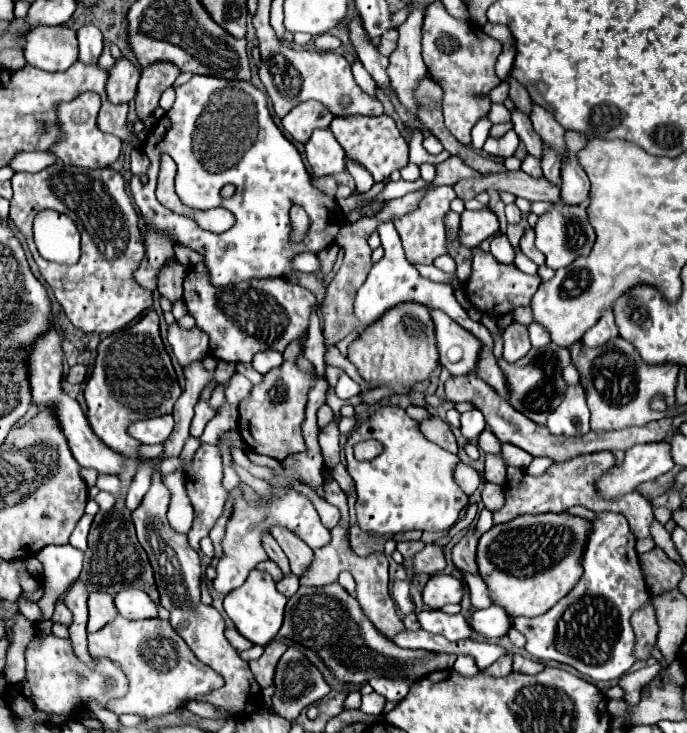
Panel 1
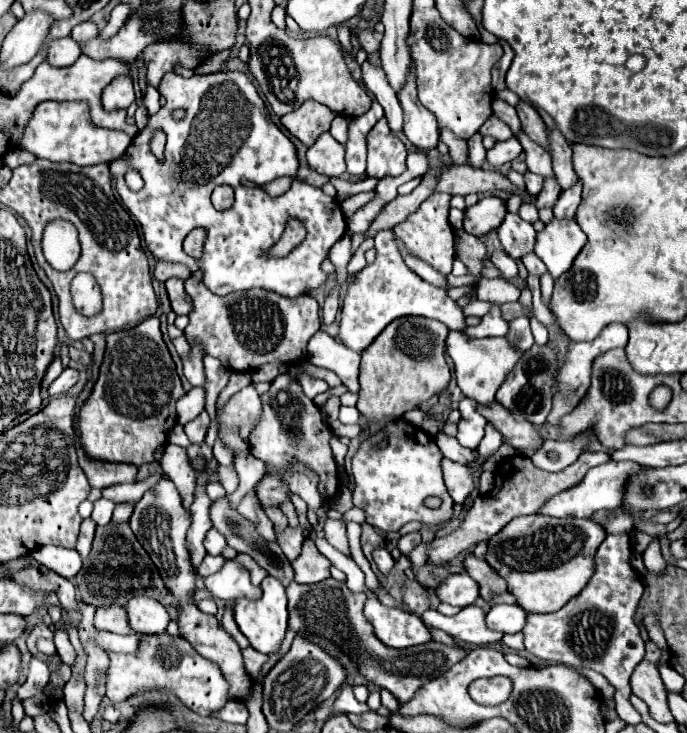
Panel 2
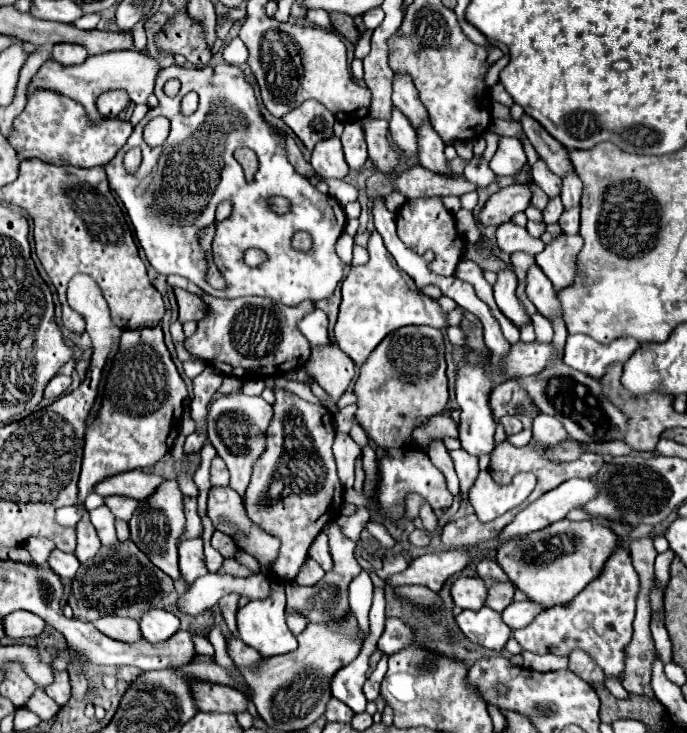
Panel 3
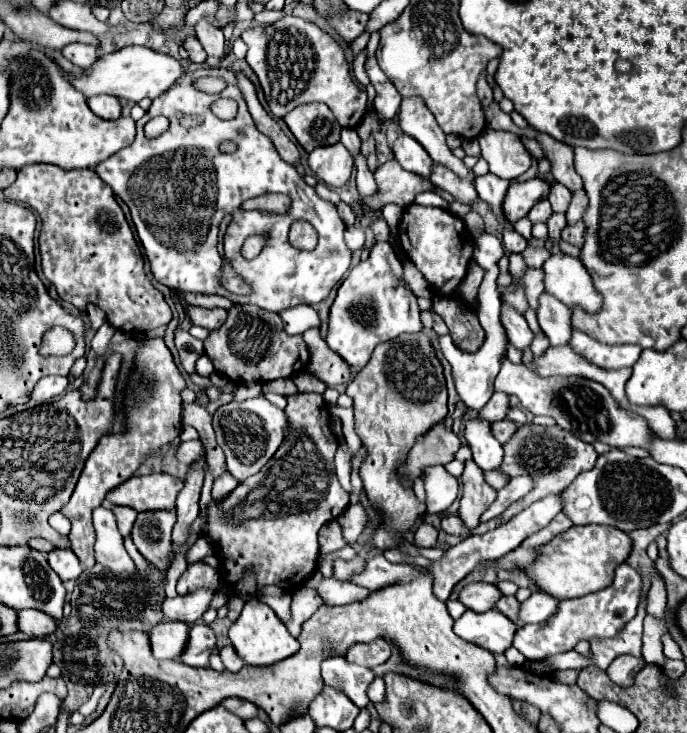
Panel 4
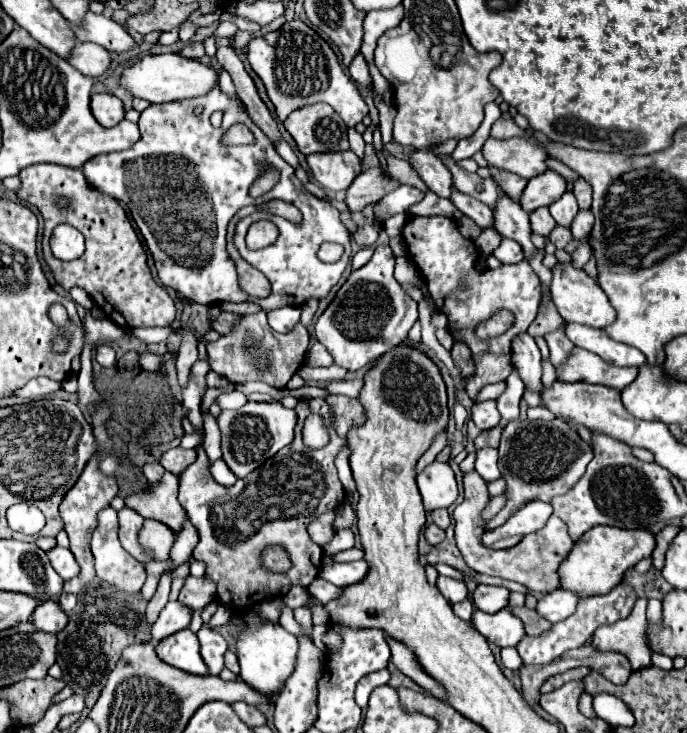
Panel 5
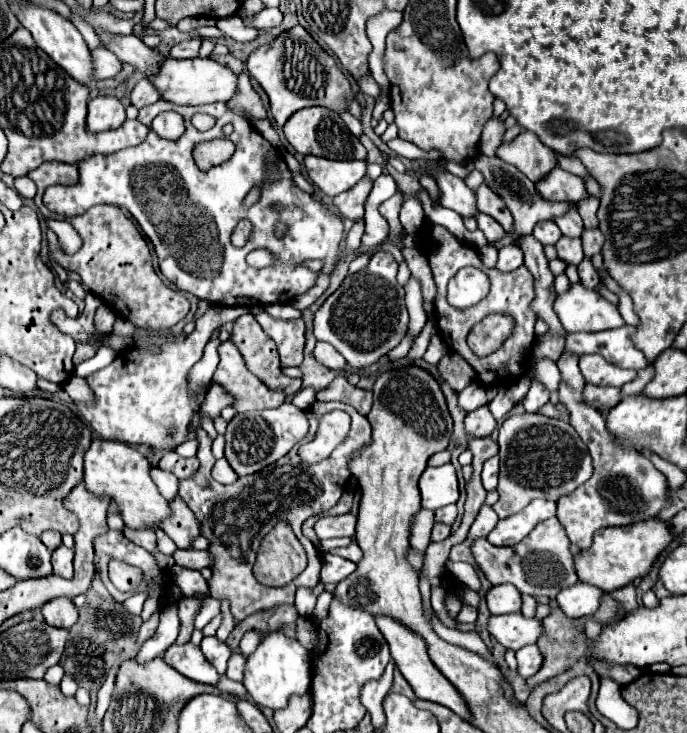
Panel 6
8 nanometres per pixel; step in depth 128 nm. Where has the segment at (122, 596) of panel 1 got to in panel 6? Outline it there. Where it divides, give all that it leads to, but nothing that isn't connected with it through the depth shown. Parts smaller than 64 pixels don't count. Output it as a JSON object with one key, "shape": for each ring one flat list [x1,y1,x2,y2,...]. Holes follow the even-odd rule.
{"shape":[[172,644,166,654,164,660,178,670,182,676,200,682,200,684,210,684,216,686,220,680,220,674,216,672,216,668,212,668,212,664,208,664,208,660,204,660,204,654,200,652,198,646,194,644,184,644,184,646,176,646]]}

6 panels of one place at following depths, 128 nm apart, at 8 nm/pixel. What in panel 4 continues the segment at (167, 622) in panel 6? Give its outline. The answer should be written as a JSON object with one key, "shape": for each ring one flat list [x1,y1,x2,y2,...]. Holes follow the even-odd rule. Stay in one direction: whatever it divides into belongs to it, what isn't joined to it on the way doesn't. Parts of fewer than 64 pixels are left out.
{"shape":[[198,590,188,596,176,596,174,600,166,598,162,604,164,620,194,624,208,610,212,596,214,596,214,590]]}

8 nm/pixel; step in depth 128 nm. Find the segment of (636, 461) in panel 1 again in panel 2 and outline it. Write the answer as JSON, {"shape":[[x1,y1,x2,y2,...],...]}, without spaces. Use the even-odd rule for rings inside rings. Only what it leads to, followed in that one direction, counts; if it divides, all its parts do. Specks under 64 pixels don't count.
{"shape":[[606,462,602,466,596,466,592,470,588,470,588,474,584,476,582,482,578,482,576,486,552,496,544,508,540,508,536,514,544,514,544,516,552,516,552,518,566,518,566,516,574,516,574,518,588,518,590,514,594,514,596,510,608,508,620,508,622,506,622,494,624,494,624,484,626,478,640,468,636,462]]}

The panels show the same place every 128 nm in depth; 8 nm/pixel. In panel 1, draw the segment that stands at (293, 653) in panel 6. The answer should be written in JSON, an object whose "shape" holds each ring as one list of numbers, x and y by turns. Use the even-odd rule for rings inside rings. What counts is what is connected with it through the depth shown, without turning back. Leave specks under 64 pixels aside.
{"shape":[[254,570,250,572,248,580,236,588,236,592,230,592,226,594,224,598,224,610,226,614,230,616,230,620,234,622,234,626,238,628,238,632,248,638,252,644,258,644,258,646,266,646,268,642,272,642,282,626,282,620,284,620,284,606,286,606,286,600,274,586,274,580,268,572,260,572,260,570]]}

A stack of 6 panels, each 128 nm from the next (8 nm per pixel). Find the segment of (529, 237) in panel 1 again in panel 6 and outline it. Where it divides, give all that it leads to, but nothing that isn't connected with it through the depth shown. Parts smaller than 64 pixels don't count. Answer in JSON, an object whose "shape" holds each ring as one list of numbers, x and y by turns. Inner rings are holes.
{"shape":[[566,352,558,358,558,368,562,372,560,384,560,400,564,402,566,410,570,412,570,424,580,434,584,444,590,450,594,474,588,482,576,488,572,494,558,500,558,520,564,526,570,542,574,542,580,550,588,550,592,546,592,538,596,530,606,526,628,526,632,522,656,518,658,512,666,506,668,500,668,482,662,472,654,468,654,464,636,450,620,450,614,442,610,432,606,430,606,418,584,404,584,376,580,376,578,358,566,356]]}

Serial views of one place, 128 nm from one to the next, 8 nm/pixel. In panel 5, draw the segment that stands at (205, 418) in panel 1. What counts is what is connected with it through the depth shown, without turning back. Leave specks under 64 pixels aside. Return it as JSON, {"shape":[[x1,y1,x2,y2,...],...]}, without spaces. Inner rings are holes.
{"shape":[[172,448,168,452,162,454,160,464,164,466,164,470,172,472,172,474,180,474,184,472,192,462,196,460,196,452,194,450,182,450,182,448]]}

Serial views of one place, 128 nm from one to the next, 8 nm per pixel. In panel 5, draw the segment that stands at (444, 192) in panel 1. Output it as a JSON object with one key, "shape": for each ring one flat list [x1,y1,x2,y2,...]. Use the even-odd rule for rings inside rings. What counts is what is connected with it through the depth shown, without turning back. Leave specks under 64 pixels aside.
{"shape":[[412,216,410,222,406,222,402,234,404,234,404,242,410,258,416,262,420,274,424,276,430,288,436,310,446,314,446,318,450,320,448,328,456,332,460,340,464,340,464,344,468,344,472,354,484,354,484,352,510,354,510,344,514,336,518,336,520,332,526,332,538,314,542,286,532,266,526,260,522,260,518,264,500,266,496,270,488,270,488,268,476,270,478,250,474,242,464,238,458,232,456,222,446,216],[460,280,468,282,466,290,458,288],[500,308,508,308,510,312,514,312,516,316,514,326,494,340,488,340,488,342,478,340,474,336,474,328]]}

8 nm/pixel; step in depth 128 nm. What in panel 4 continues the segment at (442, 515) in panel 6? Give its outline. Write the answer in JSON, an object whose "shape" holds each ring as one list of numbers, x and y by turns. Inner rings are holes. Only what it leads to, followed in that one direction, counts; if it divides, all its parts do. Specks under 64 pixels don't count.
{"shape":[[444,514,442,516,442,530,448,532,448,534,454,534,454,536,464,536,464,528,460,526,460,518,458,516,448,516]]}

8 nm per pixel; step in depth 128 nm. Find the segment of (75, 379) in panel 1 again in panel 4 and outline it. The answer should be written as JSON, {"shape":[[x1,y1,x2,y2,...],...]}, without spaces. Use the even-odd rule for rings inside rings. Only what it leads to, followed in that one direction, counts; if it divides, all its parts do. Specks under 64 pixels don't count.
{"shape":[[44,376,38,380,36,388,32,390,30,396,30,404,44,404,44,402,52,402,56,396,60,396,68,386,68,378,64,376]]}

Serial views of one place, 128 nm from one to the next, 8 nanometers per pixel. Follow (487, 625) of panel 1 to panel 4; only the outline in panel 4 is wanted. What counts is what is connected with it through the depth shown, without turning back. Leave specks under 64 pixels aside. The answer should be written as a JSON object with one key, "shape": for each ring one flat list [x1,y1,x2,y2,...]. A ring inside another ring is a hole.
{"shape":[[534,592,526,602,522,602,520,608,520,618,526,624,542,624,544,620,548,620,550,616,556,614,560,600,546,594,546,592]]}

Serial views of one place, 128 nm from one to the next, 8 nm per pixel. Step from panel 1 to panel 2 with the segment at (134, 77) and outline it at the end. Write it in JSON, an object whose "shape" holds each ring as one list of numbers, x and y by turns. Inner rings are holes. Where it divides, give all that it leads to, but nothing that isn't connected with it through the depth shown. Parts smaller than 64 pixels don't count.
{"shape":[[120,76,114,82,110,82,102,92,102,108,104,110,126,110,136,100,134,84,128,76]]}

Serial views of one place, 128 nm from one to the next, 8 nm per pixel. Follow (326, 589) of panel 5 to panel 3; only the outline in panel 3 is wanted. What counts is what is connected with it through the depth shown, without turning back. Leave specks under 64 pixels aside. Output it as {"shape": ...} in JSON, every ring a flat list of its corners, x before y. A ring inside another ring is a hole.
{"shape":[[362,572,360,576,356,576,350,582,350,588,348,588,350,608,354,610,356,618,360,620,360,626,364,628,364,632,368,632,368,612,372,606,372,596,374,596,374,586,366,572]]}

